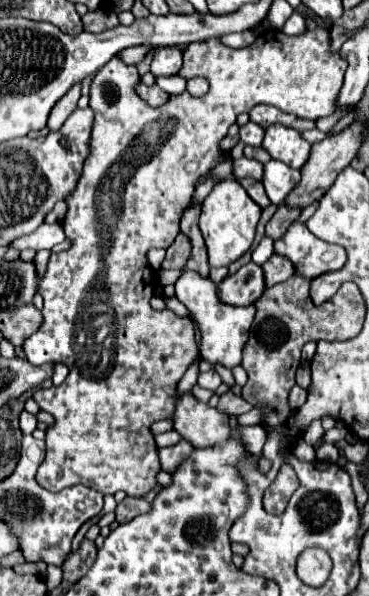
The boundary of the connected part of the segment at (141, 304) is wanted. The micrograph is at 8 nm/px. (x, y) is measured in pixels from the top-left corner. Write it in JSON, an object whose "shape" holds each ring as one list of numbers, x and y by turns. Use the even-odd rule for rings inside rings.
{"shape":[[311,22,307,26,307,32,301,34,301,36,287,36,283,34,281,30,267,30,263,32,263,36,259,36,251,46,247,48,229,48,225,44,221,44,219,40,211,38,211,40,205,40,205,42,195,42,195,44,189,44,185,50,183,50,183,68,181,68,181,76,183,78,193,78,193,76,201,76,201,78,207,78,209,80,209,92,201,98,195,98,195,96,189,96,188,91,183,94,173,96,169,95,169,102,161,106,161,108,151,108,141,96,137,96,137,86,141,84,141,76,137,72,137,66,129,66,125,62,121,62,119,56,113,56,111,62,107,62,95,76,93,76,93,82,91,82,91,110,95,112,95,122,93,122,93,134,91,134,91,154,89,158,85,160,85,166,83,166,83,174,77,182,77,188,65,198,69,210,67,210,67,216,63,220,63,228,65,228,65,234,67,238,71,240,71,248,61,252,61,254,51,254,49,258,49,266,47,266,47,272,39,284,39,294,43,296,45,300,45,306,43,306,43,324,41,328,29,336,23,344,23,350,25,350,25,358,31,362,31,364,49,364,49,362,63,362,67,368,69,368,69,376,65,378,65,382,57,388,47,388,47,390,37,390,33,394,33,400,39,404,41,410,53,414,55,418,55,424,51,428,45,430,45,444,47,444,47,456,45,460,41,462,39,470,37,470,37,482,51,490,51,492,59,492,63,488,69,488,69,486,77,486,77,484,83,484,83,486,89,486,89,488,95,488,97,492,103,492,103,494,115,494,119,490,127,492,129,496,143,496,145,492,149,492,153,486,155,486,155,474,159,472,159,446,155,442,155,436,151,432,151,424,157,422,157,420,163,420,163,418,171,418,173,416,173,410,175,410,175,388,177,388,177,382,181,380,181,376,185,374,187,366,199,356,199,350,197,350,197,344,195,344,195,332,193,332,193,322,189,316,181,318,177,316,175,312,171,310,153,310,149,306,149,298,153,296,153,270,147,262,147,252,151,248,169,248,175,240,175,236,179,234,179,220,183,216,183,212,187,210,187,206,191,204,191,196,193,196,193,188,195,188,195,182,199,176,203,176,205,172,209,172,213,166,217,166,219,162,219,142,227,136,227,130,235,124,237,116,241,112,249,112,249,108,257,106,257,104,271,104,271,106,277,106,279,110,285,110,285,112,293,112,301,118,309,118,309,120,317,120,321,116,329,116,335,112,337,108,337,94,341,92,341,82,345,78,345,70,347,70,347,62,339,56,339,54,331,54,329,52,329,30,317,26,315,22]]}

